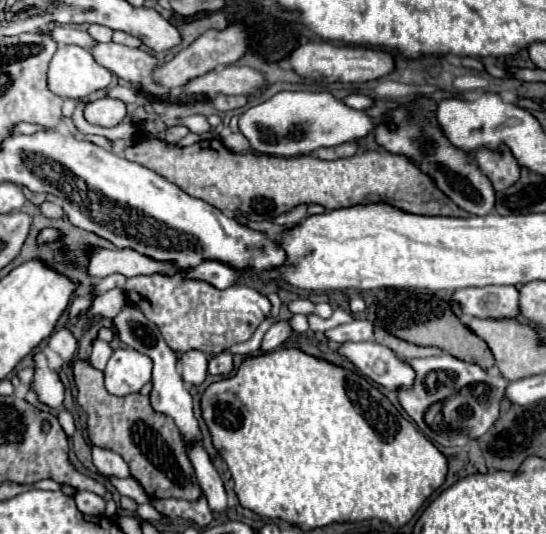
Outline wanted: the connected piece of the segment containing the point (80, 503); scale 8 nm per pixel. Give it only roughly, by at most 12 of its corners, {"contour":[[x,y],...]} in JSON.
{"contour":[[74,491],[76,507],[86,515],[104,515],[104,499]]}

